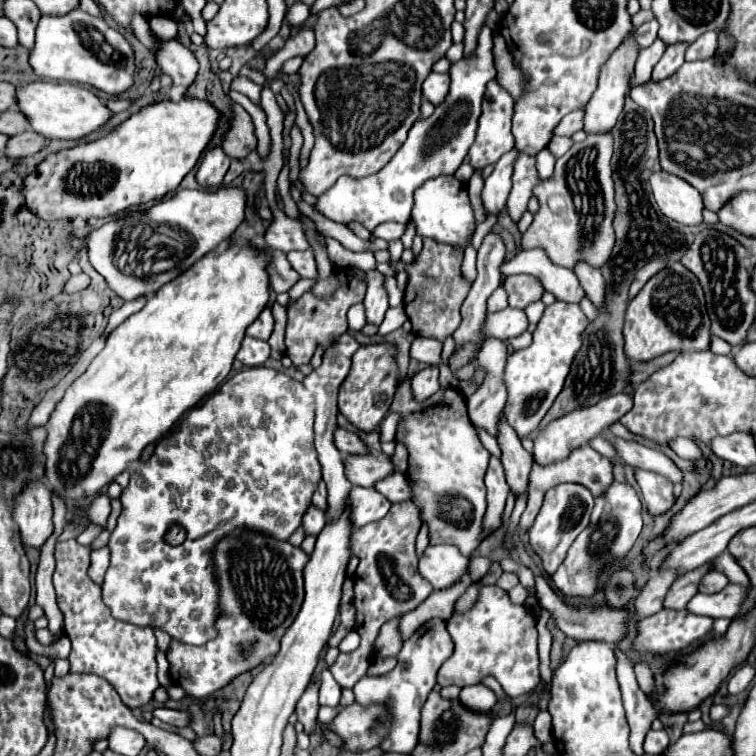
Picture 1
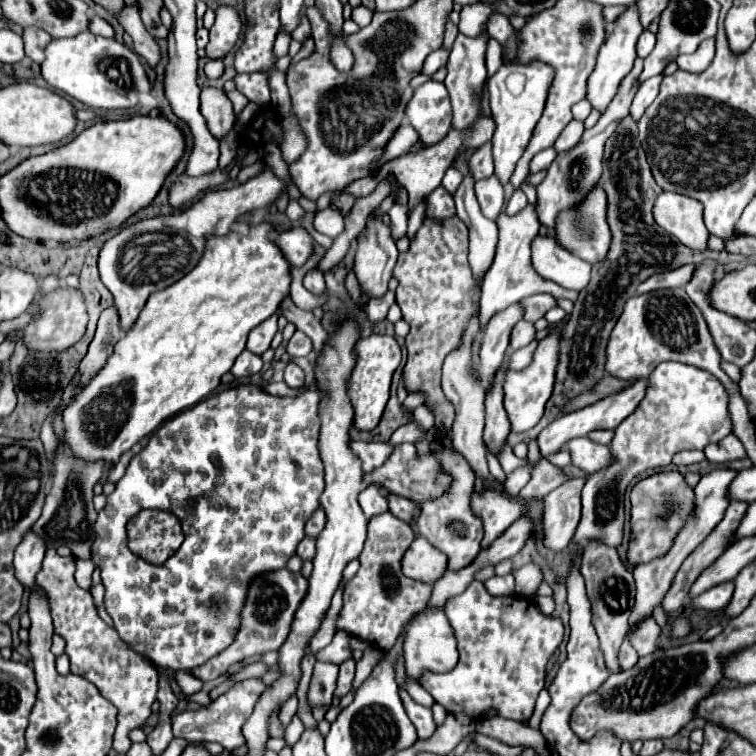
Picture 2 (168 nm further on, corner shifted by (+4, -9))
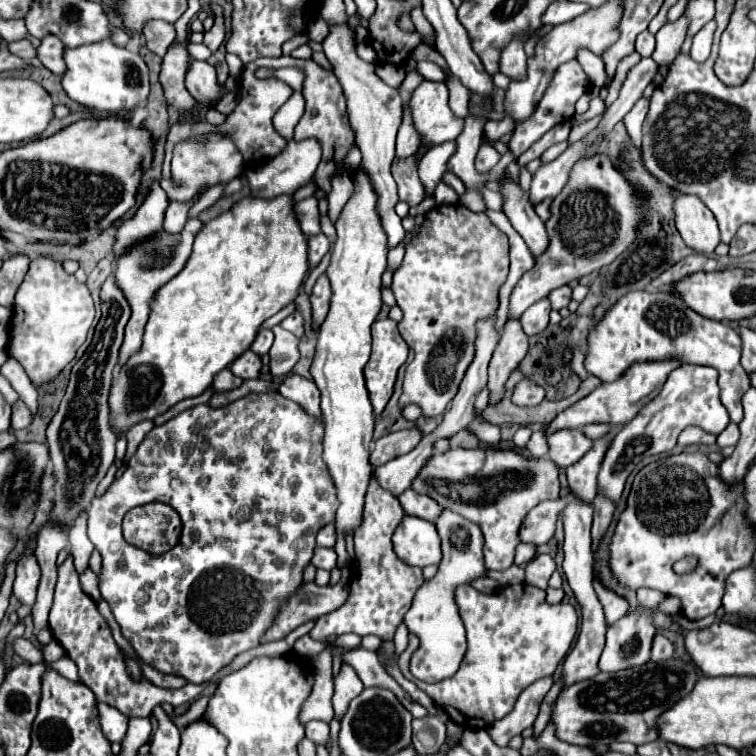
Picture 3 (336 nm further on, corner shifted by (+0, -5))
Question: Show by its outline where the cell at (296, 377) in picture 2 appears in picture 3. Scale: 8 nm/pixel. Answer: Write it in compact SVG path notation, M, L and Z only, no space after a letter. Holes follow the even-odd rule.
M287 374L287 378L279 386L279 392L285 398L301 404L307 410L307 414L321 416L321 410L319 410L319 388L315 386L313 380L307 380L307 378L299 376L299 374Z

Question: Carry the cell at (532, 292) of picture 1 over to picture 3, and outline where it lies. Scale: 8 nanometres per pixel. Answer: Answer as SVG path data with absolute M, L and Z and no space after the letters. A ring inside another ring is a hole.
M559 286L553 292L549 292L549 302L551 302L551 310L561 310L571 302L571 288L569 286Z

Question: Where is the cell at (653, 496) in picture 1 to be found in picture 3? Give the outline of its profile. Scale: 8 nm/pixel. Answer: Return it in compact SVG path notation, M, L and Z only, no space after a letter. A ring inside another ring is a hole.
M673 454L651 462L635 476L627 510L621 514L611 538L611 568L615 578L633 590L645 586L661 590L667 596L677 596L683 604L683 616L689 620L699 620L715 614L715 610L721 606L725 578L733 570L751 564L755 552L753 530L755 526L745 518L743 484L729 488L725 482L721 482L717 478L717 464L709 462L705 454ZM689 556L697 558L697 566L687 574L675 574L673 564Z

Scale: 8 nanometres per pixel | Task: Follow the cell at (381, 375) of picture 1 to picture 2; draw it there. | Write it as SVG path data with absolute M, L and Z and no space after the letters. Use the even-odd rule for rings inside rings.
M371 334L367 338L361 338L355 346L357 350L357 364L351 372L347 392L351 396L351 404L355 408L355 428L359 430L373 430L381 414L385 410L385 404L389 400L389 386L391 386L391 376L401 364L401 348L393 336L385 334Z

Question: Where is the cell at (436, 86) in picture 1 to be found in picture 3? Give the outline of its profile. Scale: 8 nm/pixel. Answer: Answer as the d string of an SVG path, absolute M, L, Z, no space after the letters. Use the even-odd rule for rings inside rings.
M423 80L411 94L409 110L425 150L455 140L463 130L463 118L457 118L449 108L449 90L445 82Z

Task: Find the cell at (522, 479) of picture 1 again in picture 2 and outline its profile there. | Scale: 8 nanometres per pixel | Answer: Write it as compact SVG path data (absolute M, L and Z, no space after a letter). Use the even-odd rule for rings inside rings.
M501 366L501 370L497 370L497 372L499 372L497 382L493 382L493 386L489 386L489 390L485 390L485 432L483 432L483 440L491 448L493 454L497 454L501 450L507 434L511 432L509 418L507 418L507 412L503 408L505 366Z

